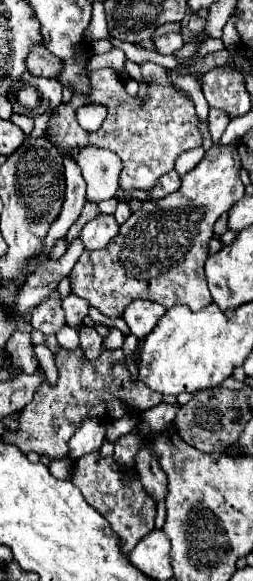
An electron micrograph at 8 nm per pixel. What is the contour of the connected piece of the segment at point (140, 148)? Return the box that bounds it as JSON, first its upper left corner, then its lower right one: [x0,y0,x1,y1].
[47,68,203,192]

